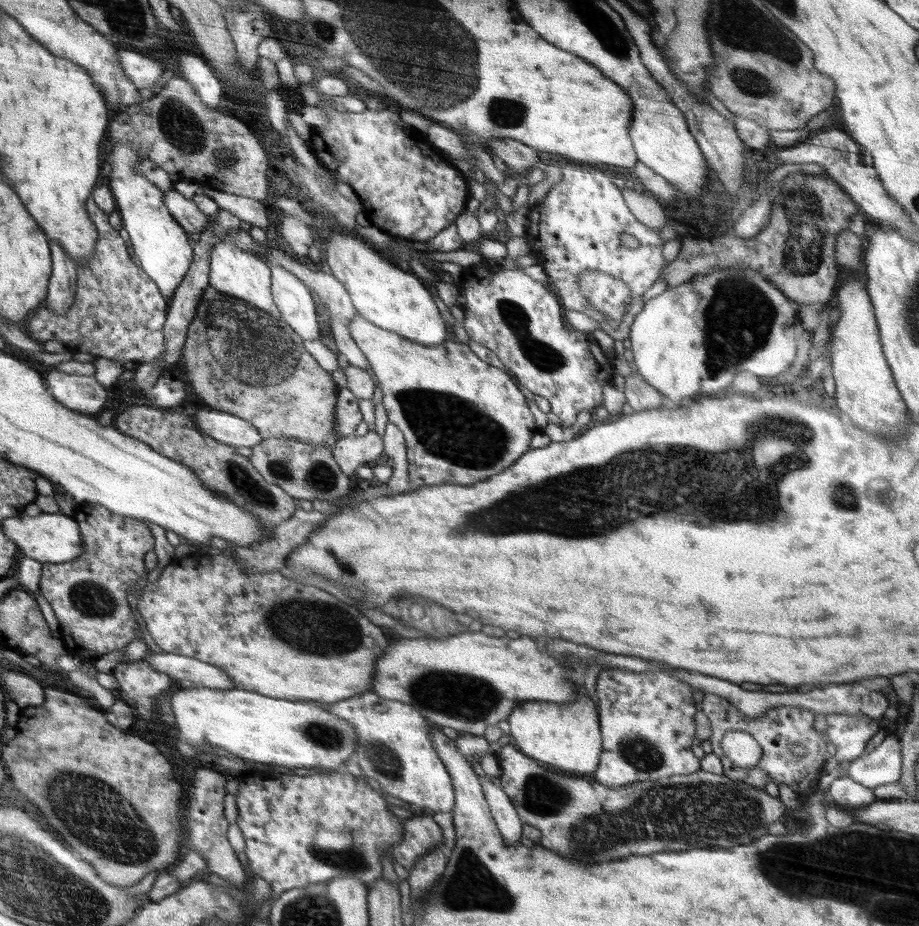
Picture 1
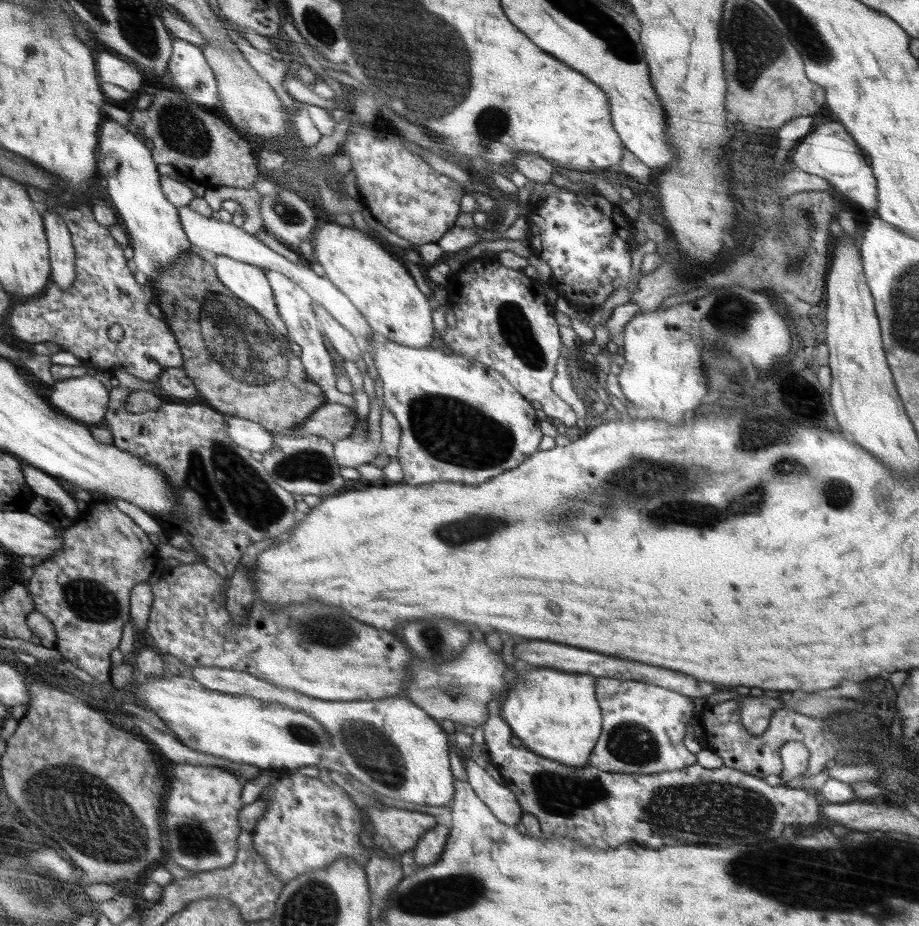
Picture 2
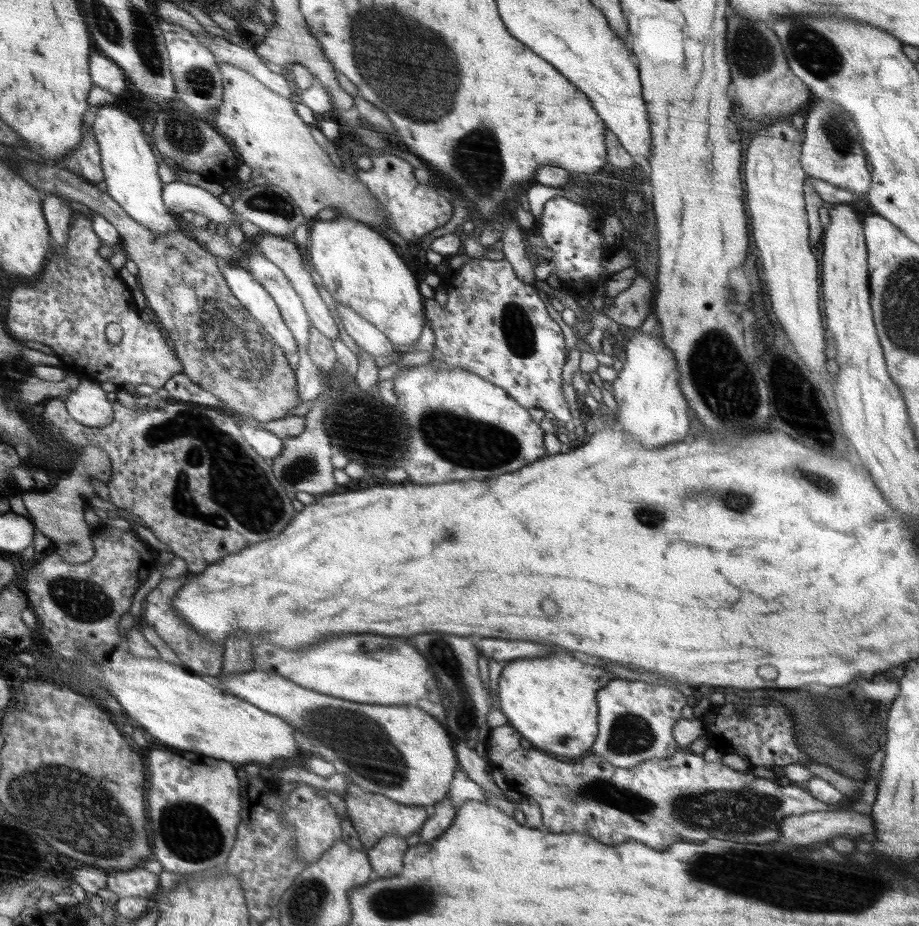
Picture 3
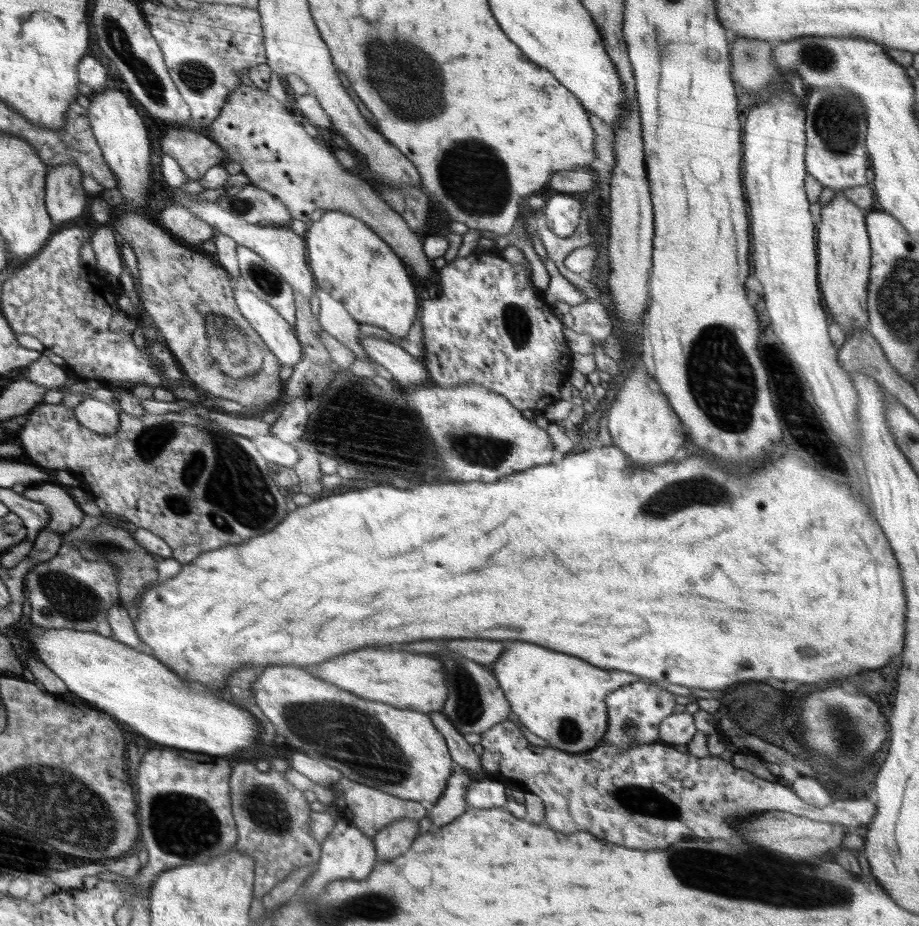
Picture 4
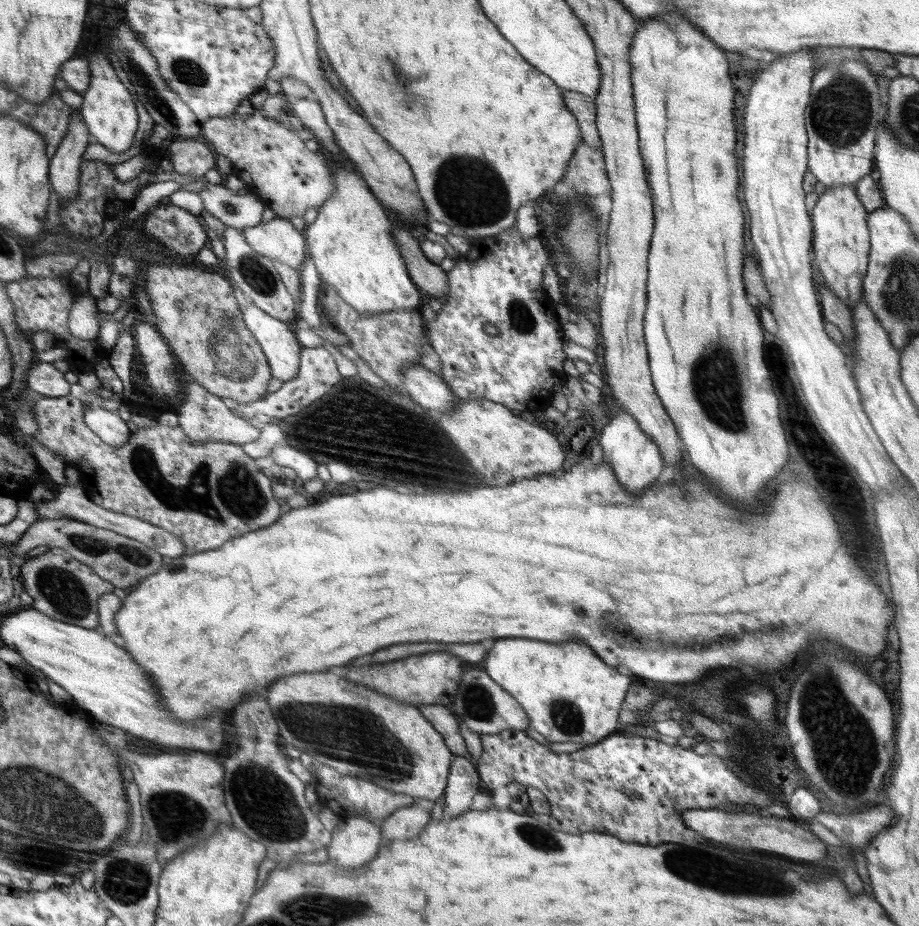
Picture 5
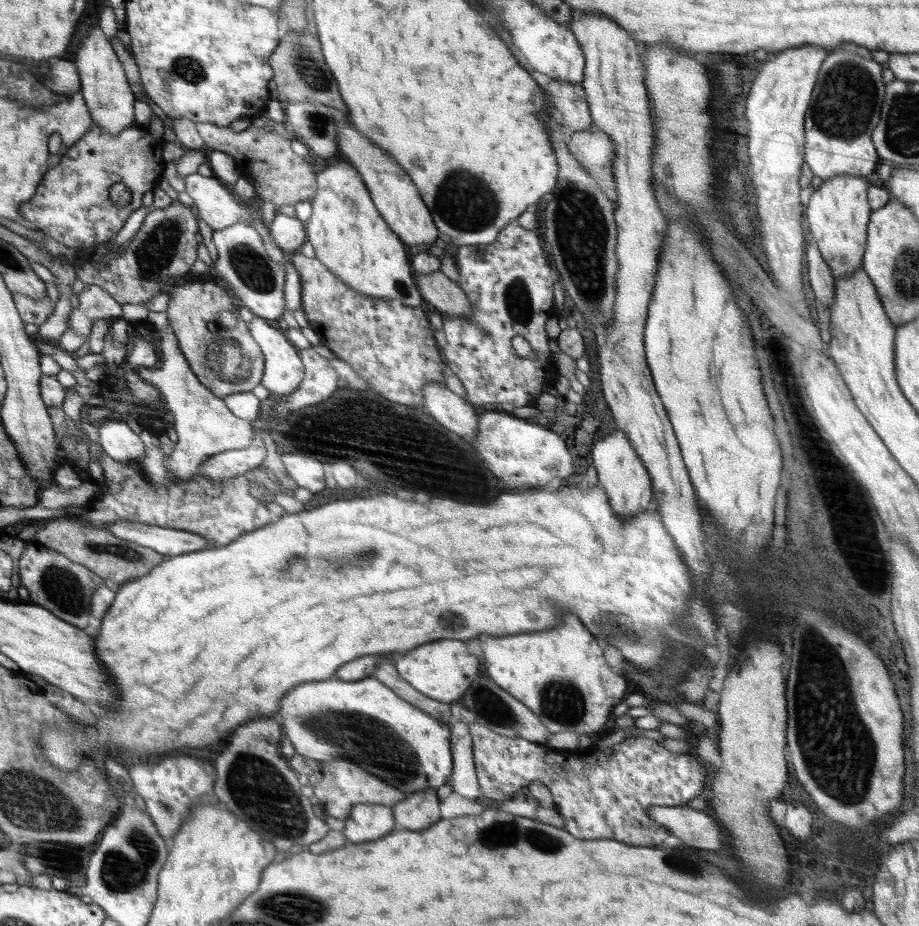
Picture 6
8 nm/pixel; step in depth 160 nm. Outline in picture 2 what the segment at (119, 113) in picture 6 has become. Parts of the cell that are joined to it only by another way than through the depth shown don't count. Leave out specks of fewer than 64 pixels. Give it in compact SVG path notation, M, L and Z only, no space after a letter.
M111 118L104 121L99 136L98 172L106 179L111 204L128 234L134 250L134 263L149 280L159 277L168 265L180 258L180 254L190 252L192 246L182 230L177 207L163 193L161 176L156 172L153 156L146 144L134 136L134 132L130 134Z

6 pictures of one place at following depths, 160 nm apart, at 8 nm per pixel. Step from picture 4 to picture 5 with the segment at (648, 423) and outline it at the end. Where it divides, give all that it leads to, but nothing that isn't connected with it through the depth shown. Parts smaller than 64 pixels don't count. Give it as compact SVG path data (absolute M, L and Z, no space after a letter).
M621 407L620 413L614 417L612 422L608 423L608 426L603 428L604 432L600 436L603 463L612 467L617 481L630 494L640 494L649 488L664 469L658 445L651 436L640 430L638 423L629 412Z

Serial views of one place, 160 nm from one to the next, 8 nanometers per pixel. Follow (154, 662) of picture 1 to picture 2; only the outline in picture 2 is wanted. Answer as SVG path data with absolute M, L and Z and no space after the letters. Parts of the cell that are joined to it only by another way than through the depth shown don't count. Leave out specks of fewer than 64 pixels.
M190 667L191 676L209 690L216 690L227 694L247 695L262 702L274 701L294 710L301 710L311 714L332 736L333 748L339 753L340 764L350 772L356 780L364 782L372 790L384 794L397 801L406 801L418 805L431 807L448 806L455 794L455 780L451 771L450 748L448 748L448 734L440 728L437 720L416 703L408 702L404 698L386 698L386 700L354 700L354 702L334 702L308 697L294 690L272 686L260 678L254 678L246 672L218 667Z

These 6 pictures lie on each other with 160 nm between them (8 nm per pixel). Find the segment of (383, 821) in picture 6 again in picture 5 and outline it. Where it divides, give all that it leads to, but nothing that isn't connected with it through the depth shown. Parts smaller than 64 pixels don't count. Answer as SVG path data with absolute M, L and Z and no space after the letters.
M348 817L340 823L339 829L332 831L333 836L328 844L329 860L336 865L358 868L370 862L381 845L382 830L370 817Z

